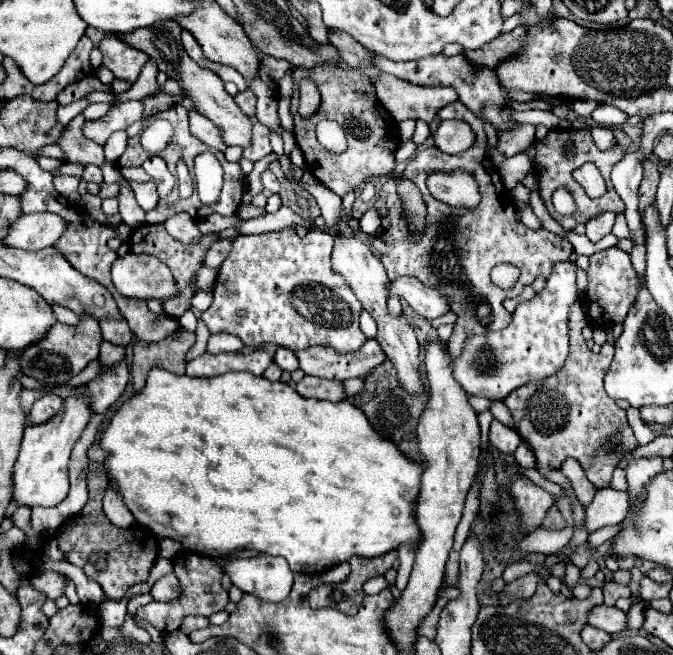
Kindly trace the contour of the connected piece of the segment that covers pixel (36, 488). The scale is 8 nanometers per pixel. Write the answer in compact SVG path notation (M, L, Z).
M72 396L64 400L64 410L60 410L50 422L34 424L24 430L18 460L12 472L12 500L18 506L56 506L68 494L68 460L70 452L86 428L92 412L88 410L86 396Z

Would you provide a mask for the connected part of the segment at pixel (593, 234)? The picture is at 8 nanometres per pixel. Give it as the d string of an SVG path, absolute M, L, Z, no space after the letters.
M606 212L606 214L600 214L600 216L592 218L586 224L586 236L590 238L590 242L598 242L606 234L610 234L612 226L614 226L614 218L616 218L616 214L612 214L612 212Z

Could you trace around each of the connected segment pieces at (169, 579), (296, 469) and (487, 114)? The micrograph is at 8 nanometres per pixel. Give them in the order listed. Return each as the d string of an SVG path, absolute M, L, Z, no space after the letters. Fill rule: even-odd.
M174 572L162 576L162 578L154 584L154 588L152 588L152 596L154 596L154 600L158 600L158 602L176 600L180 594L182 594L182 586L178 584L178 578L174 576Z
M152 368L142 394L130 398L114 414L112 422L102 434L100 446L110 452L110 456L104 460L106 474L114 480L118 492L122 494L122 500L126 490L126 506L134 514L134 518L142 526L156 532L156 536L182 542L186 552L218 558L218 556L230 556L232 552L244 548L256 548L256 552L268 552L272 556L286 558L292 572L318 574L330 570L330 566L338 566L350 560L352 556L376 558L392 550L398 550L400 544L408 544L410 548L416 550L418 544L422 542L422 534L414 516L414 502L420 492L420 476L424 464L412 462L410 458L402 456L402 450L396 444L390 444L390 440L378 436L378 432L366 420L366 414L360 408L354 408L354 404L350 404L348 400L328 402L328 400L304 398L286 382L270 382L262 376L252 376L248 372L226 372L214 378L190 378L190 376L176 376L162 368Z
M374 54L372 60L374 60L374 66L380 68L382 72L394 74L398 78L404 78L404 80L420 84L420 86L452 86L458 92L460 102L468 110L472 110L476 116L490 122L496 132L510 130L514 124L514 120L510 118L510 106L502 94L502 88L496 80L494 72L470 68L470 64L466 62L466 58L462 54L454 56L454 58L446 58L446 56L438 54L438 56L426 56L422 60L414 60L414 62L394 62L394 60L386 60L384 56Z

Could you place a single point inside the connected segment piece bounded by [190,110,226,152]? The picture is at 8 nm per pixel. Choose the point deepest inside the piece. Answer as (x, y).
(202, 128)

